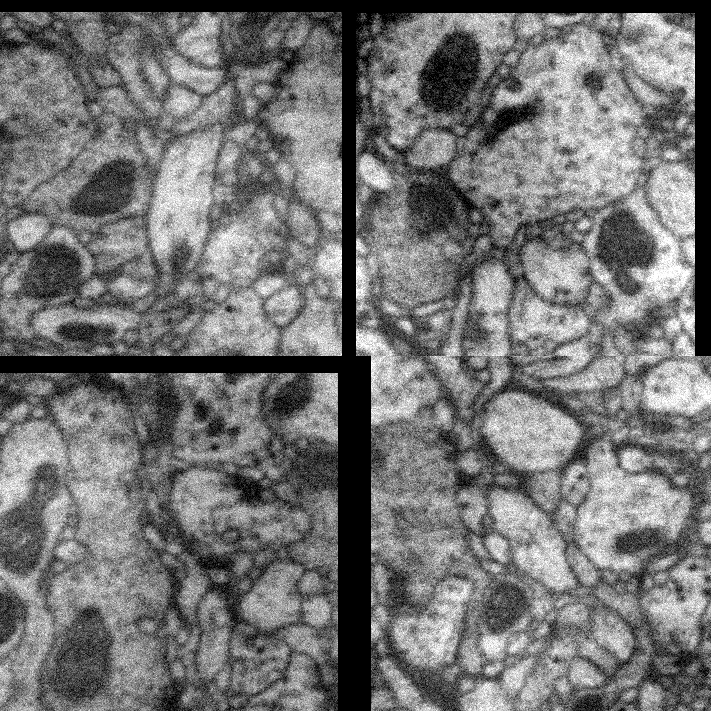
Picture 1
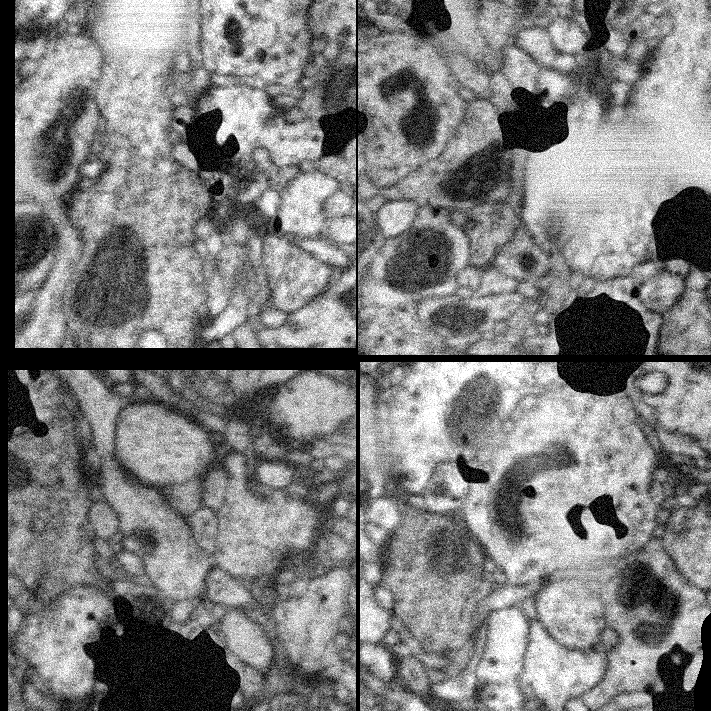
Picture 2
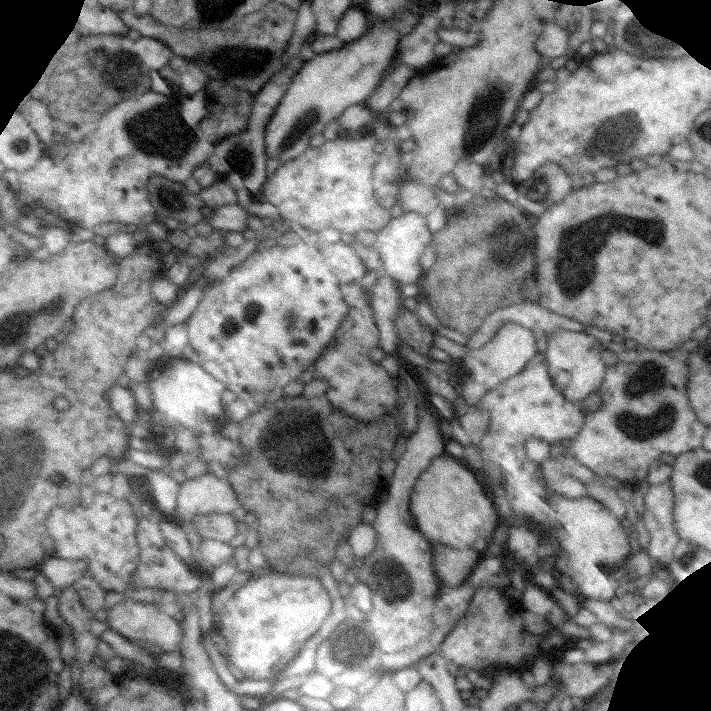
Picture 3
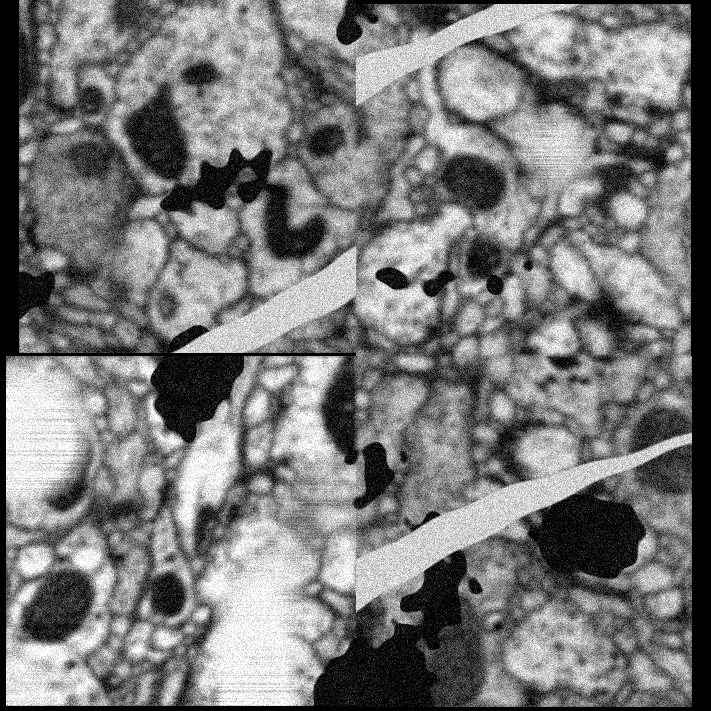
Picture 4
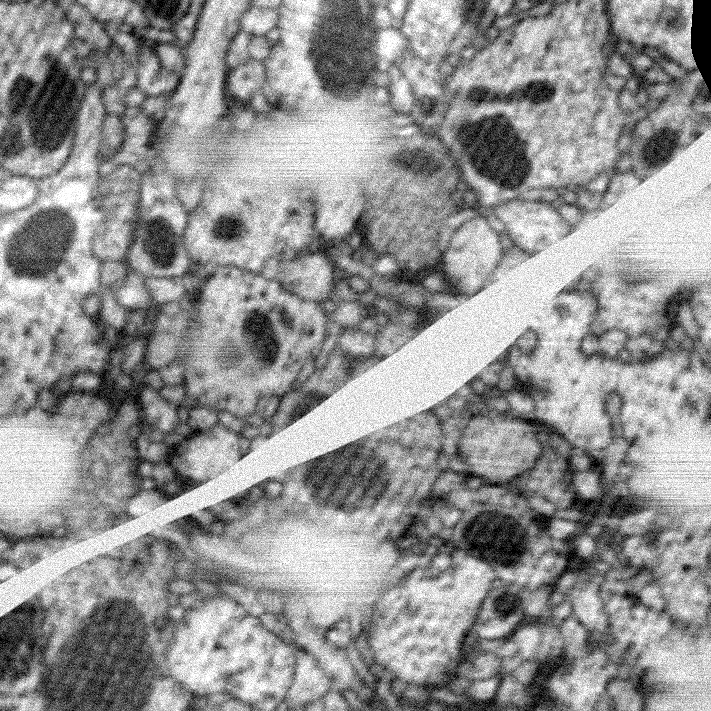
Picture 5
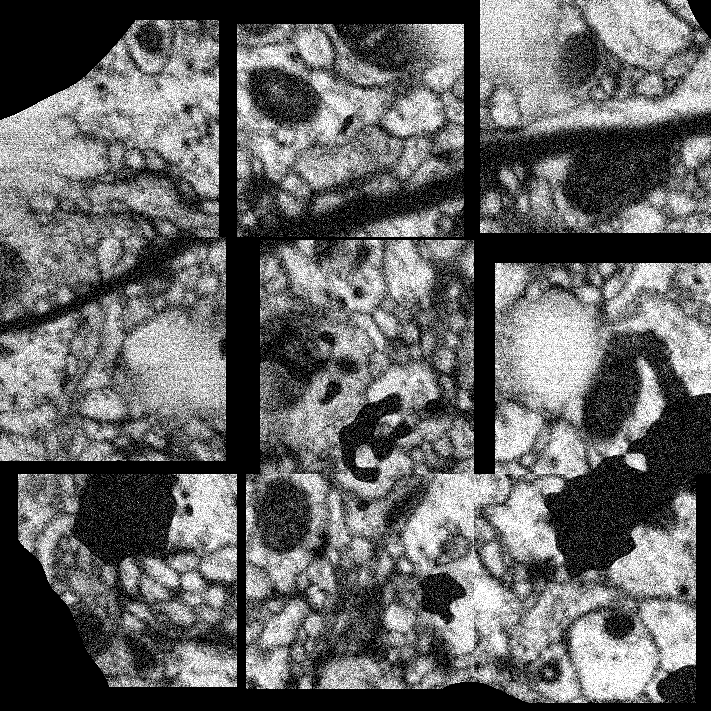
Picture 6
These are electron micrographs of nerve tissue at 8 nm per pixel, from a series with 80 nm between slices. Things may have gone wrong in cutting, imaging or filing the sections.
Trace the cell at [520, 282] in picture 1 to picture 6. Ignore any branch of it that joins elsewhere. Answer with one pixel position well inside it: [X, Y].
[460, 482]

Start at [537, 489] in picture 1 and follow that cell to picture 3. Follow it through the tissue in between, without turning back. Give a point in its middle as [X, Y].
[454, 568]

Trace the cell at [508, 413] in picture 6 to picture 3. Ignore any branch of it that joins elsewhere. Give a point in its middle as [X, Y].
[513, 348]

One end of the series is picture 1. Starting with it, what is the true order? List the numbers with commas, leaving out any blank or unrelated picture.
1, 2, 3, 4, 5, 6

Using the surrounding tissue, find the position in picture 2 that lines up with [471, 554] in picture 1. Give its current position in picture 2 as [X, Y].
[108, 569]

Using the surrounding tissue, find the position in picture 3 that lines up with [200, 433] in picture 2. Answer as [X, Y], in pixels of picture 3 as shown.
[494, 524]

